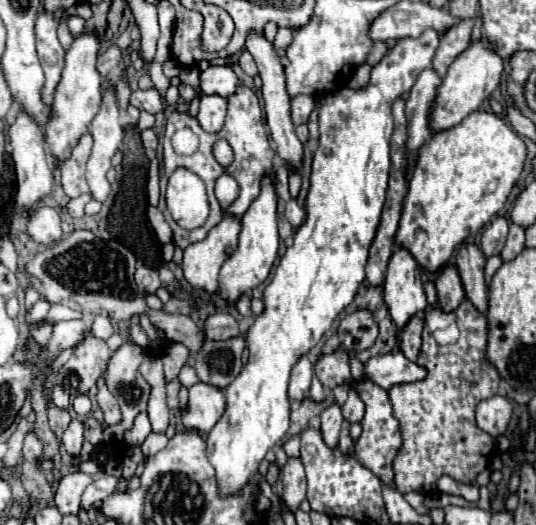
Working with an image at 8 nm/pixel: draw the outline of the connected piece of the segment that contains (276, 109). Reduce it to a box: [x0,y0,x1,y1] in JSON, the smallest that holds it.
[246,33,302,169]

